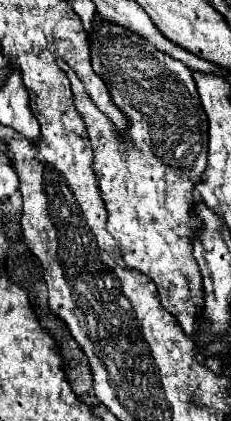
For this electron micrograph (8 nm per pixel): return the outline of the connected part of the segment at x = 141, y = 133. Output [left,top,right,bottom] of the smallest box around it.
[58,21,208,333]

